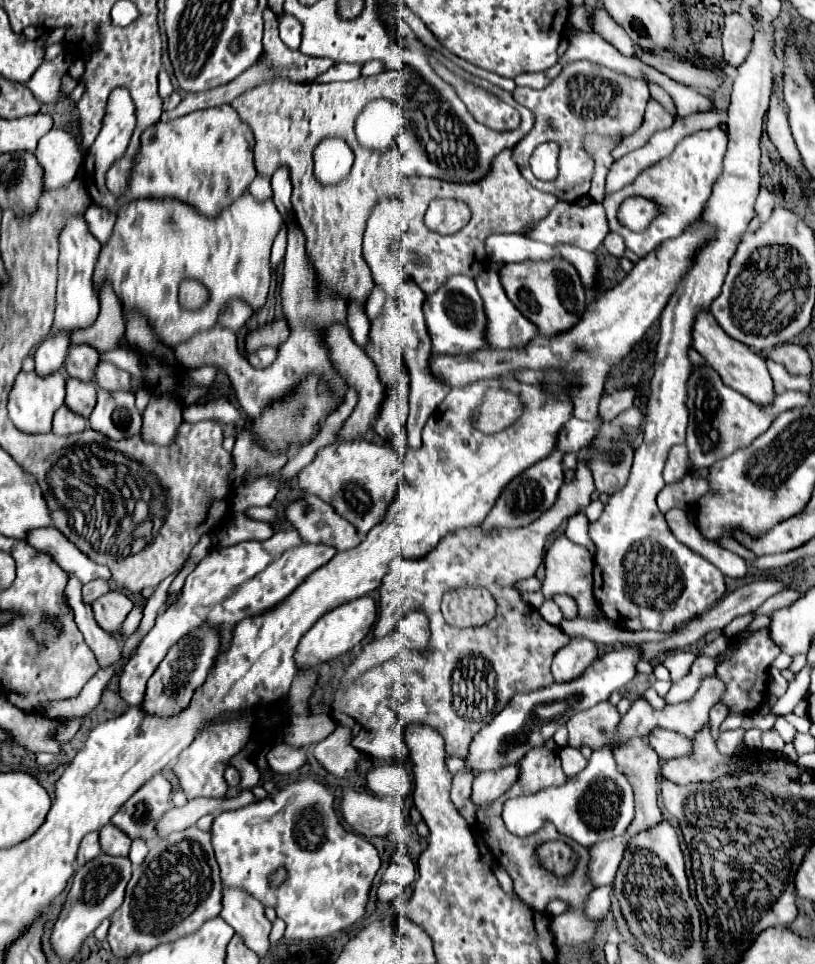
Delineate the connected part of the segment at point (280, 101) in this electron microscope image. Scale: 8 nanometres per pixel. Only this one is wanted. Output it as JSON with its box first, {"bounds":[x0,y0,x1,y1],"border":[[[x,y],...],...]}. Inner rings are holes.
{"bounds":[231,70,558,304],"border":[[[385,70],[377,76],[331,84],[291,84],[277,78],[241,94],[231,102],[241,120],[247,122],[255,134],[257,172],[269,178],[279,166],[289,166],[293,182],[293,214],[307,236],[310,261],[319,274],[322,286],[346,302],[357,300],[365,304],[373,288],[373,280],[389,282],[389,274],[393,274],[398,281],[411,279],[425,294],[431,294],[443,286],[447,276],[471,274],[475,246],[481,248],[487,236],[513,234],[517,230],[523,232],[527,226],[545,218],[558,202],[555,195],[535,190],[523,178],[512,159],[512,149],[503,150],[491,162],[491,170],[483,176],[483,180],[463,184],[443,182],[439,178],[427,178],[421,174],[403,174],[405,168],[411,170],[411,166],[419,162],[419,154],[415,154],[415,144],[411,140],[409,146],[401,144],[401,148],[397,148],[394,141],[384,153],[361,148],[355,136],[357,114],[369,100],[389,99],[387,91],[395,88],[392,85],[393,77],[399,76],[407,76],[405,70]],[[329,136],[347,140],[347,144],[353,148],[355,159],[347,178],[343,178],[339,184],[323,186],[313,176],[311,154],[313,148]],[[349,178],[355,178],[355,186],[347,186]],[[433,198],[457,198],[467,202],[473,212],[471,222],[453,236],[431,232],[425,226],[423,216]],[[409,254],[419,256],[425,260],[425,264],[413,264]],[[371,272],[375,274],[373,278]]]}

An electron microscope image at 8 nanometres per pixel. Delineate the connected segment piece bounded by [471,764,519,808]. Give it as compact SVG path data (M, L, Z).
M519 764L501 768L497 772L481 772L473 780L473 794L471 800L473 804L479 806L491 806L495 798L505 794L505 790L511 788L511 784L517 780L519 774Z

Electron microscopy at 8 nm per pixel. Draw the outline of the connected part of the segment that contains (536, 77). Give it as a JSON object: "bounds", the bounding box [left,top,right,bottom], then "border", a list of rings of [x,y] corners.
{"bounds":[515,64,561,88],"border":[[[555,64],[553,68],[539,72],[539,74],[519,74],[515,78],[517,86],[527,86],[527,88],[545,88],[547,84],[551,84],[551,80],[561,72],[561,64]]]}

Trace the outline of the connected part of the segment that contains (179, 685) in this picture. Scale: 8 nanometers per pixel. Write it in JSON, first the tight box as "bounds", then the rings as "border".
{"bounds":[143,626,219,716],"border":[[[199,626],[199,630],[191,632],[187,638],[181,638],[171,650],[167,652],[161,666],[147,682],[147,694],[143,700],[143,710],[157,716],[173,716],[187,708],[193,690],[203,684],[211,664],[215,662],[219,650],[219,630],[211,630],[211,626]]]}

